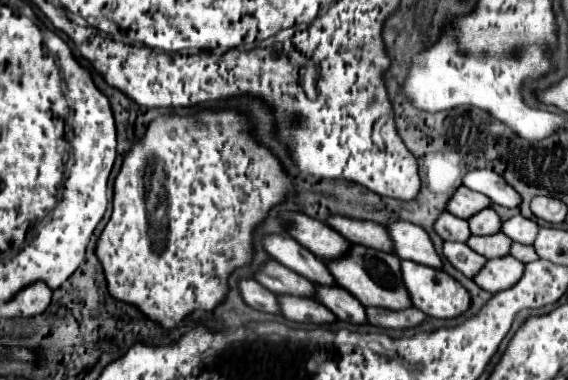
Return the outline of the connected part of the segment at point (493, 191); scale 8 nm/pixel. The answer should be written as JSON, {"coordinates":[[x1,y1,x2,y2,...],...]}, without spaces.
{"coordinates":[[492,170,468,172,464,178,464,186,468,186,470,190,486,194,488,198,492,198,494,204,500,204,506,208,518,208,522,202,520,194,514,188,510,188,506,184,506,180]]}

